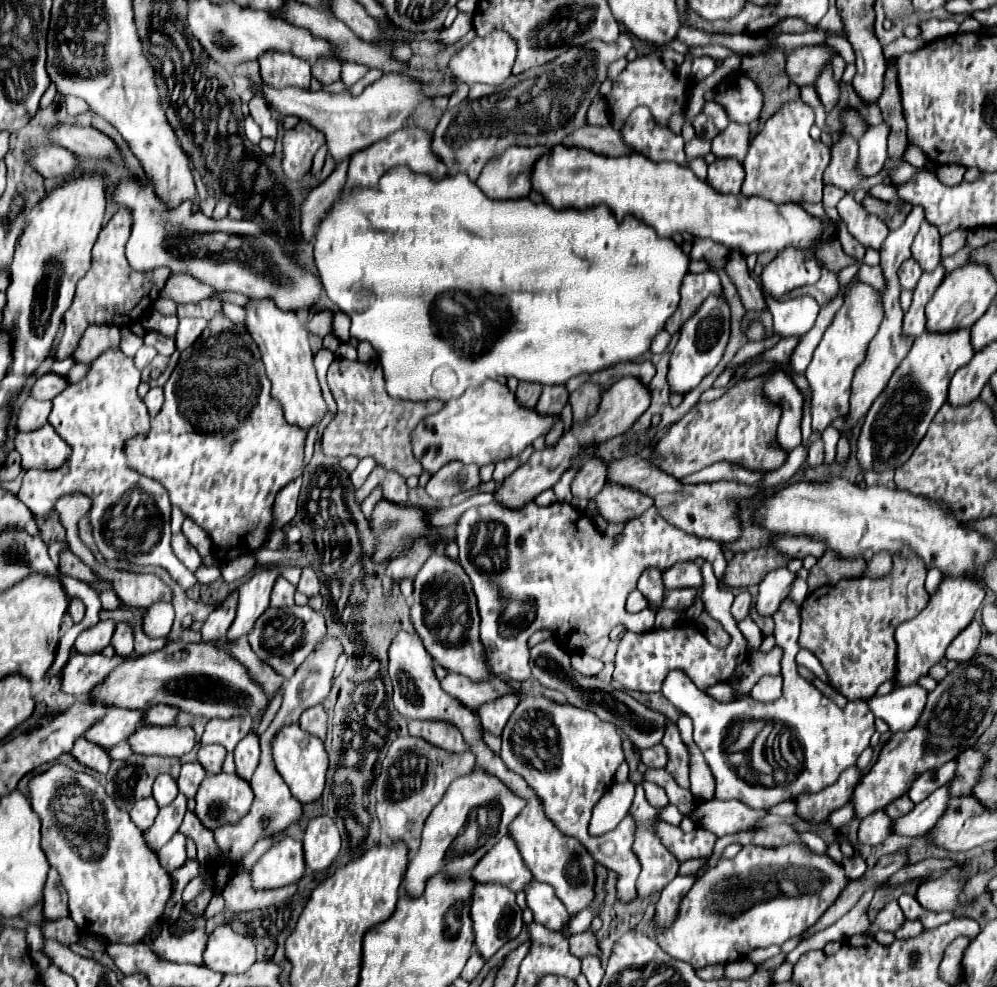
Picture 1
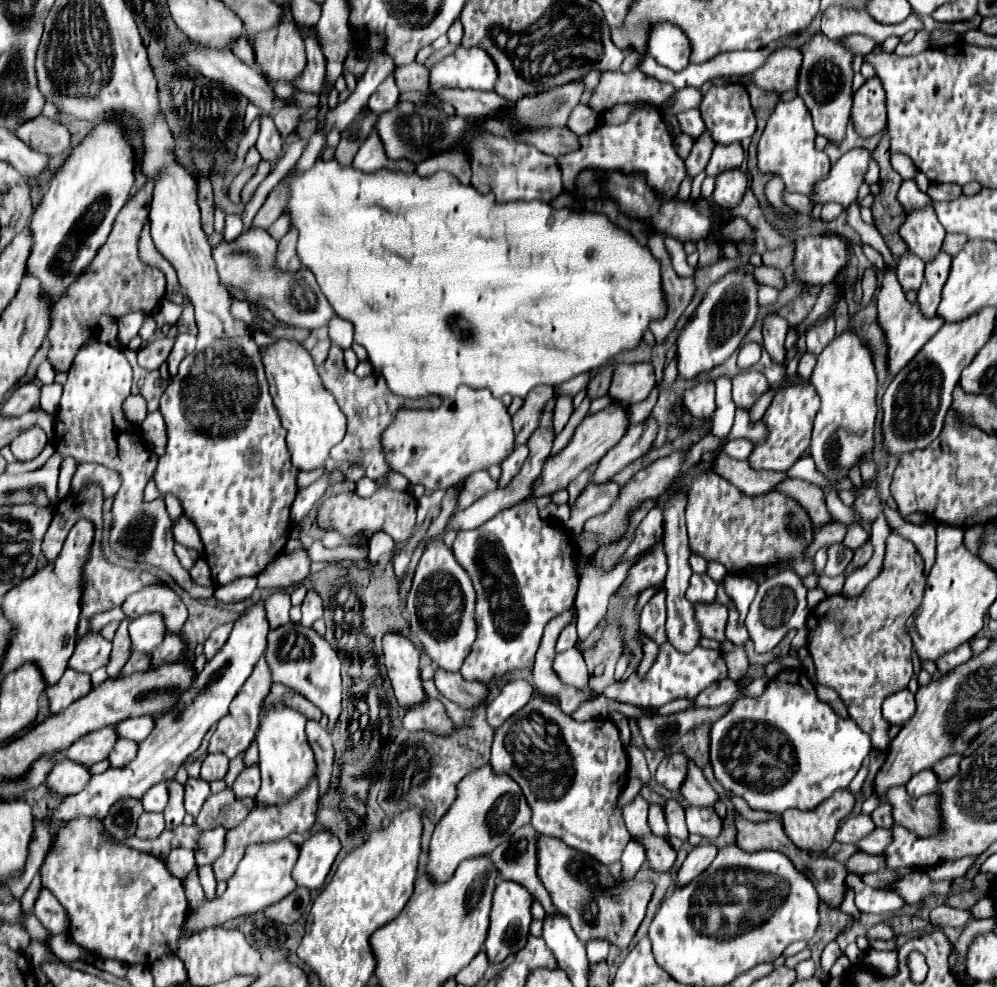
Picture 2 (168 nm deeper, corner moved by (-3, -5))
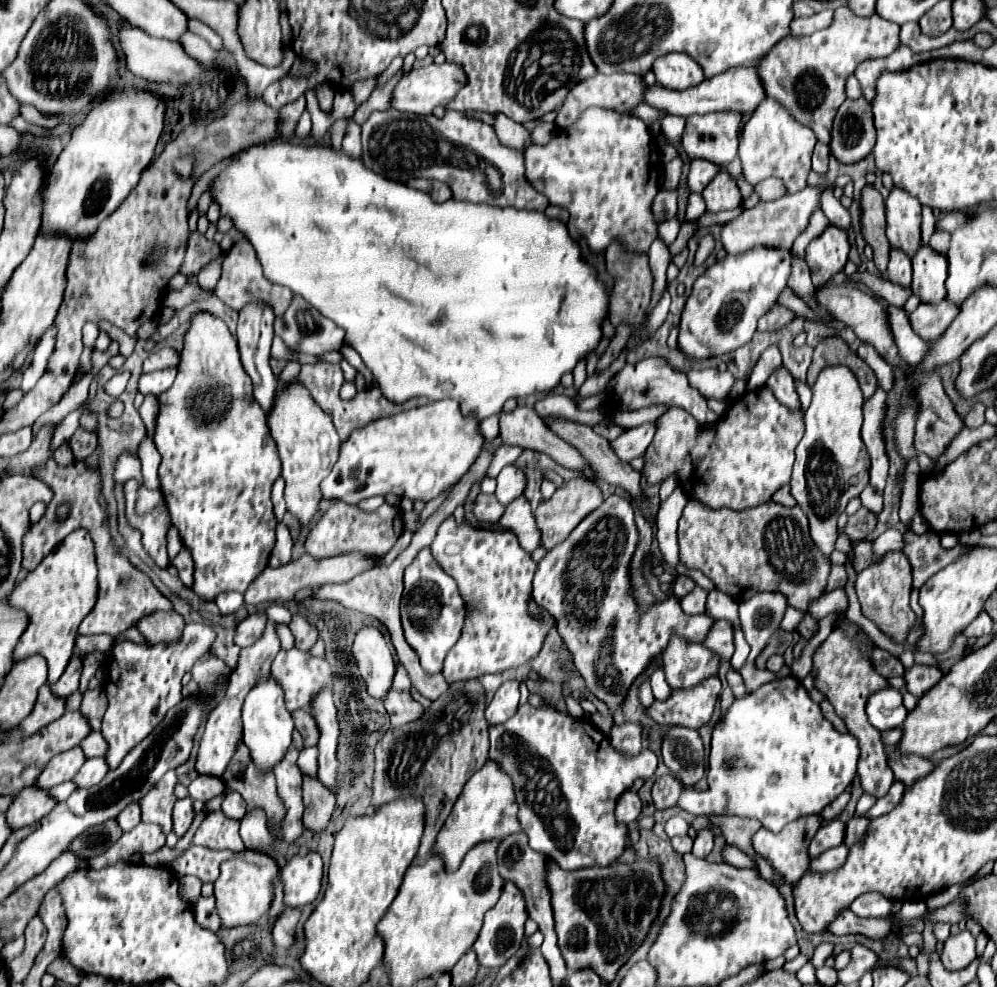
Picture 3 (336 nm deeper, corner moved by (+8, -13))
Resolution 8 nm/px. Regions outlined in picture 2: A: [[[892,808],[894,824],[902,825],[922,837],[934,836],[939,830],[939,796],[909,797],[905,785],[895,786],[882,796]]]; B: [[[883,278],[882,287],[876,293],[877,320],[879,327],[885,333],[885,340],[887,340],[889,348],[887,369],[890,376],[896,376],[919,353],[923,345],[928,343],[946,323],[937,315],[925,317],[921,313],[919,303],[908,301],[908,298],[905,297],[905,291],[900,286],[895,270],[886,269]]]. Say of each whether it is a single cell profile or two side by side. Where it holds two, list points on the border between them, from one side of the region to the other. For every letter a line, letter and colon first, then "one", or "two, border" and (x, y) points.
A: one
B: one

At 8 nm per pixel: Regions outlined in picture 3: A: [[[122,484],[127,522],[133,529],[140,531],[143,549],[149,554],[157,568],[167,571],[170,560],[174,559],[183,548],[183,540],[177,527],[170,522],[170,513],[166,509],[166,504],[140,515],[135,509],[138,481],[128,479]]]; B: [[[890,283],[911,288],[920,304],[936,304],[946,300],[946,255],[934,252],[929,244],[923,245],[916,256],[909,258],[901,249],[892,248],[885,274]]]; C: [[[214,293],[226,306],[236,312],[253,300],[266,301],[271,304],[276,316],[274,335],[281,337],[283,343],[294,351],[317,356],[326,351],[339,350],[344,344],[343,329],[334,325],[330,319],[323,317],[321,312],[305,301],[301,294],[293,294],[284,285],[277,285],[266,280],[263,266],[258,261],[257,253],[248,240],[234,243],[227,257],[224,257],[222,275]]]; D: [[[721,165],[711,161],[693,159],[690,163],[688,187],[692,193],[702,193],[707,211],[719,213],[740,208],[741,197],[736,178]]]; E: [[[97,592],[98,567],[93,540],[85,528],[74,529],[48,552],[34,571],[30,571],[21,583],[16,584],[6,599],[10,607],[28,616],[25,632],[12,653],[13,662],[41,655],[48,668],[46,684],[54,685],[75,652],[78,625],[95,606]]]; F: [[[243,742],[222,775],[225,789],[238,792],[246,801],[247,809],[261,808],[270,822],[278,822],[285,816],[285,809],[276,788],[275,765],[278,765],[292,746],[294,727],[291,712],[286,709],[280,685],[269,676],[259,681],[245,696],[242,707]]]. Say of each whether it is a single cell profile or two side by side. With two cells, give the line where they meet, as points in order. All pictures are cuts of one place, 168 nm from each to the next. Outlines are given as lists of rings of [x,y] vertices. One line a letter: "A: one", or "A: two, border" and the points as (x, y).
A: two, border (171, 523), (165, 533), (165, 547), (167, 556), (170, 559)
B: two, border (912, 258), (911, 273), (910, 287)
C: two, border (293, 294), (286, 309), (276, 316)
D: two, border (724, 169), (704, 187), (702, 192)
E: one
F: two, border (241, 743), (248, 748), (253, 764), (260, 771), (273, 772)

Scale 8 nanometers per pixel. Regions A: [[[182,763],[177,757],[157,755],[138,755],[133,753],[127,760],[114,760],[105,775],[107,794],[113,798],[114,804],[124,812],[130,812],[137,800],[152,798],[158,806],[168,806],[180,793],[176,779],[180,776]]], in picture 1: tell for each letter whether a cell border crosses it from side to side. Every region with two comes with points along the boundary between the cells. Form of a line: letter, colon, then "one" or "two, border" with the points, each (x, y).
A: two, border (175, 779), (168, 773), (161, 773), (152, 783), (152, 795)

